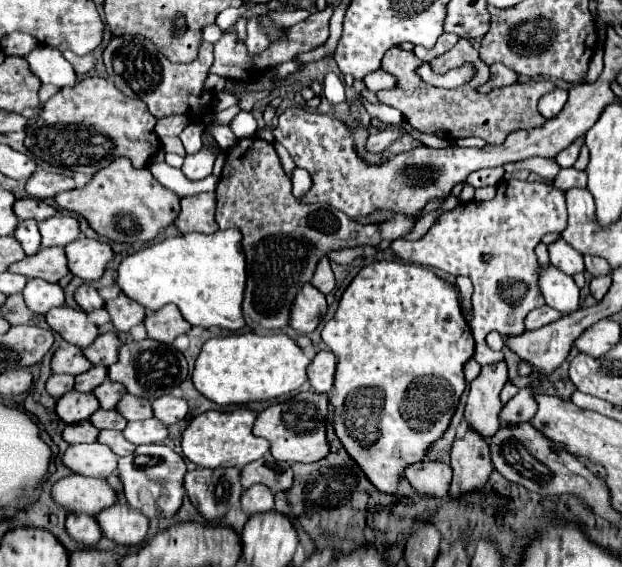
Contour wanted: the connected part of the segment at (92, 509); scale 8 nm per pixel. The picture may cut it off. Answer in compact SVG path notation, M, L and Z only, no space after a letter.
M69 475L51 487L51 497L67 513L83 513L95 517L115 503L115 491L107 481Z

